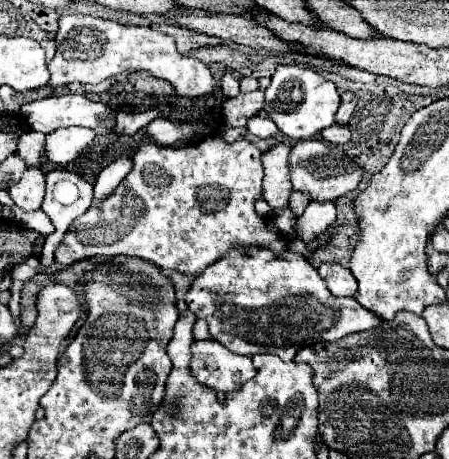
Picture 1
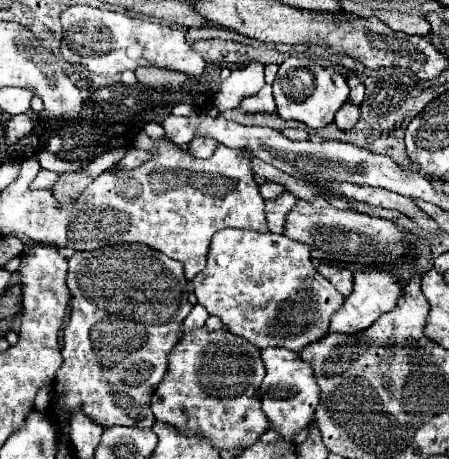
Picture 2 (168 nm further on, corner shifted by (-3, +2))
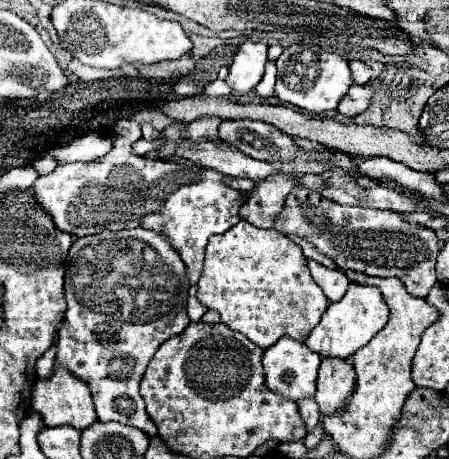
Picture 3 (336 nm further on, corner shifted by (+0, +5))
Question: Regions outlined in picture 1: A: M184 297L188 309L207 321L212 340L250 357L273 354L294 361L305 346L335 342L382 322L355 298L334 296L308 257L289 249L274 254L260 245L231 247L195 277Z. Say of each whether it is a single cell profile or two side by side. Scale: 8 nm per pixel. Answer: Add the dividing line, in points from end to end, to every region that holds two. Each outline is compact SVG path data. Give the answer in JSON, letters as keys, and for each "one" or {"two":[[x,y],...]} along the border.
{"A":"one"}

